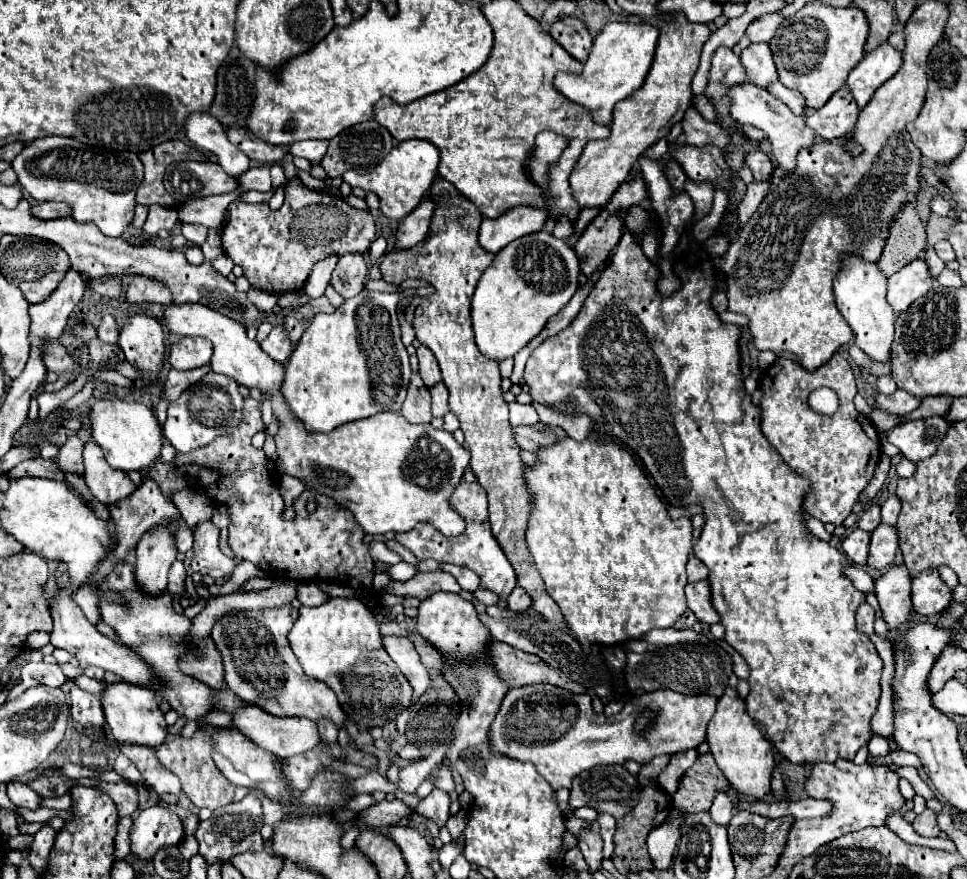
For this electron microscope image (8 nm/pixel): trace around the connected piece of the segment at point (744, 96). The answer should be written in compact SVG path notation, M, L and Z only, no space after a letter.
M744 82L740 86L734 86L730 90L732 106L730 116L740 124L752 124L756 128L762 128L774 148L774 158L778 162L778 168L784 172L792 172L796 168L796 156L802 148L810 148L816 142L816 132L804 124L804 116L796 116L784 102L776 100L768 90L756 88L750 82Z

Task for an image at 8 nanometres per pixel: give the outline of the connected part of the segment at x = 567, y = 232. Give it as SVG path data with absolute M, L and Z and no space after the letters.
M562 218L562 220L558 220L558 222L554 224L552 234L554 234L556 238L566 240L566 238L570 238L570 236L574 234L574 224L572 224L568 218Z

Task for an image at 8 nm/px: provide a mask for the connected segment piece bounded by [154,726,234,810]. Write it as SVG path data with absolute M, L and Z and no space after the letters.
M212 726L196 730L196 734L190 740L176 736L172 742L164 742L154 752L156 752L156 758L160 760L160 764L166 770L172 770L180 778L184 794L192 800L192 804L196 808L216 810L216 808L232 802L234 784L228 784L228 780L224 780L224 774L218 772L214 760L212 760Z

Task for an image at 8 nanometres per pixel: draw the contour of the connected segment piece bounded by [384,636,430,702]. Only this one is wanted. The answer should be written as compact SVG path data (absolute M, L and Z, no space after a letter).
M384 636L384 650L398 664L402 674L410 680L410 684L414 688L414 702L416 702L430 686L430 678L428 678L428 670L420 662L420 656L414 650L412 642L402 636Z

